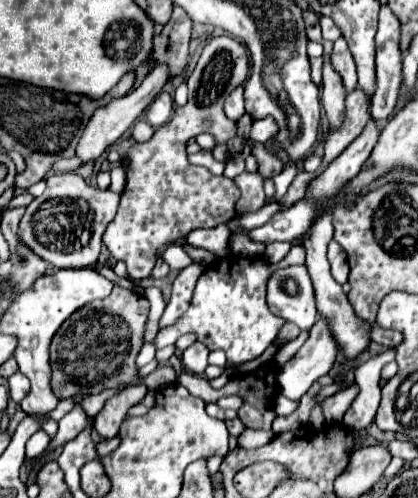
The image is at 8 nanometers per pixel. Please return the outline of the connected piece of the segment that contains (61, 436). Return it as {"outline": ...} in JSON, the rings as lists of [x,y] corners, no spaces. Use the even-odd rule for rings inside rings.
{"outline":[[[75,404],[75,408],[59,420],[59,432],[51,440],[49,448],[55,450],[55,448],[63,446],[65,442],[69,442],[71,438],[75,438],[75,434],[79,434],[87,426],[87,422],[89,422],[89,416],[83,412],[83,408],[79,404]]]}

